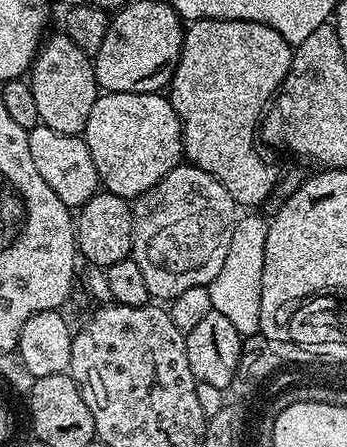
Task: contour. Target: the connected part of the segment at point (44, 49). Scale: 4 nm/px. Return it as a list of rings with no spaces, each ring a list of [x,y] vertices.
[[[62,31],[53,33],[39,46],[39,53],[29,70],[29,84],[33,91],[33,99],[37,103],[40,122],[53,131],[61,131],[61,135],[78,137],[89,123],[89,111],[93,111],[93,103],[101,95],[101,90],[95,81],[92,58],[85,51],[81,51],[81,47],[77,47],[77,43],[73,43],[73,39],[69,39],[66,33]]]

